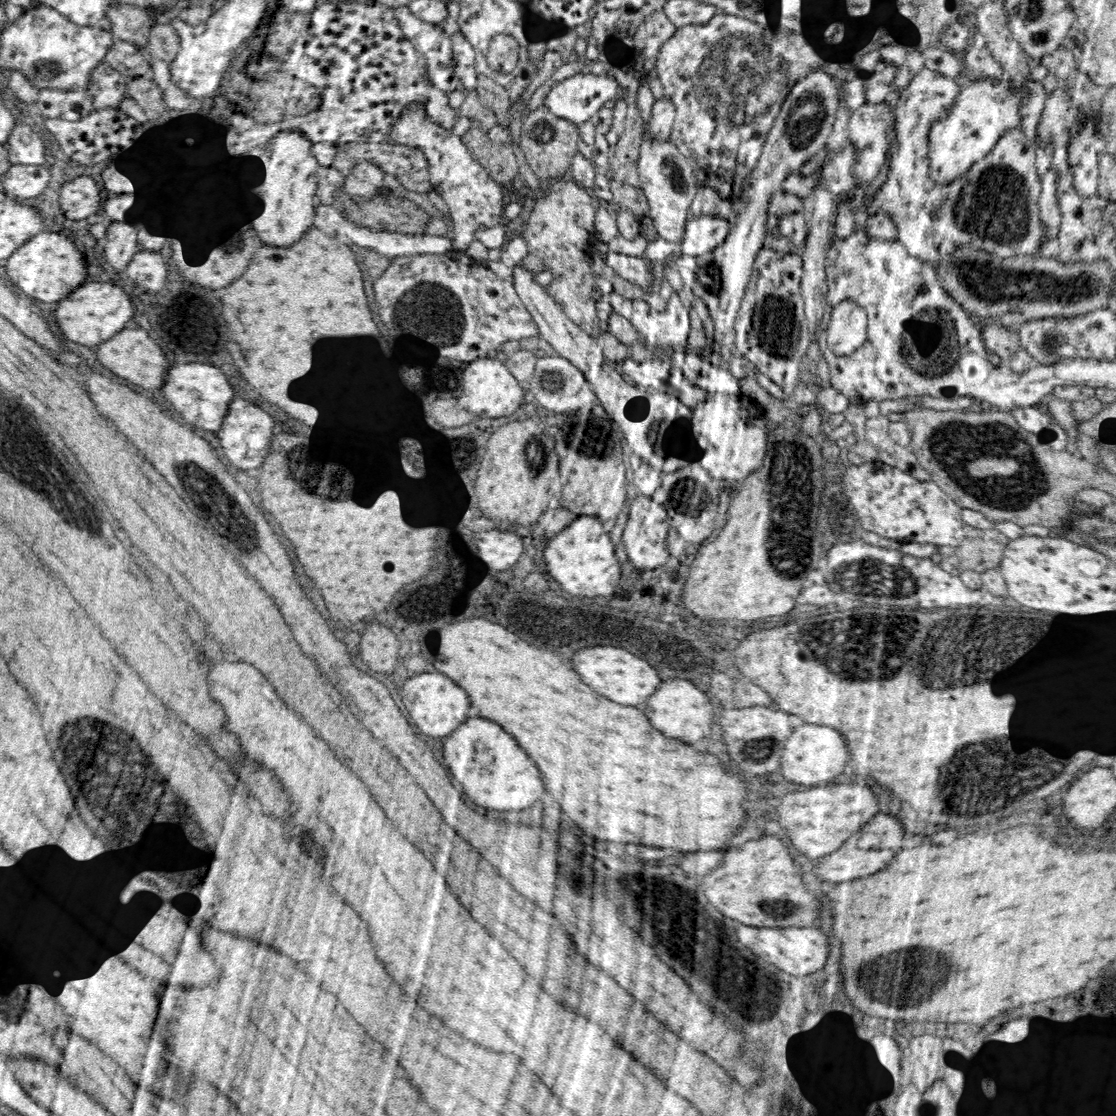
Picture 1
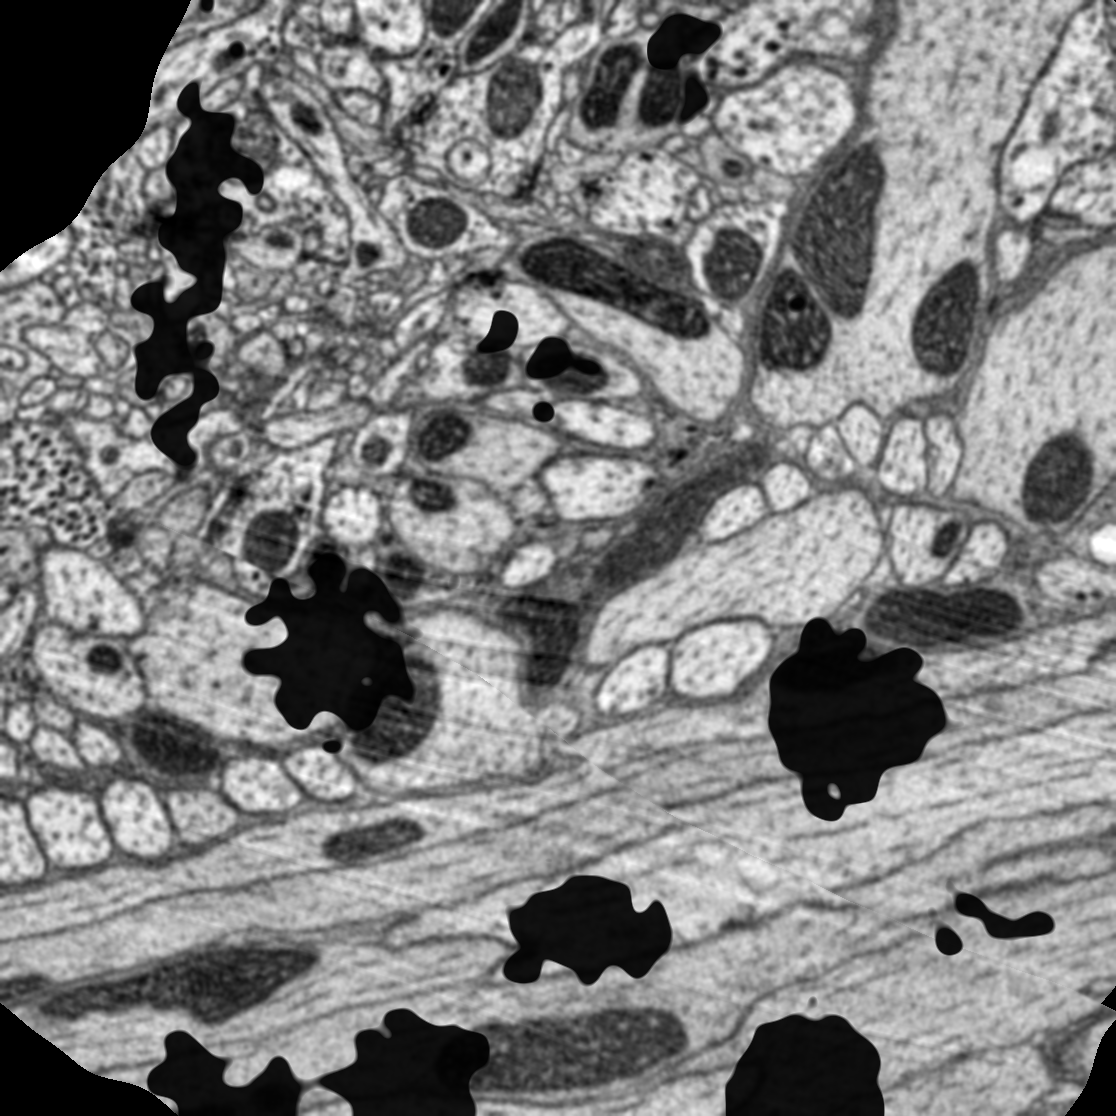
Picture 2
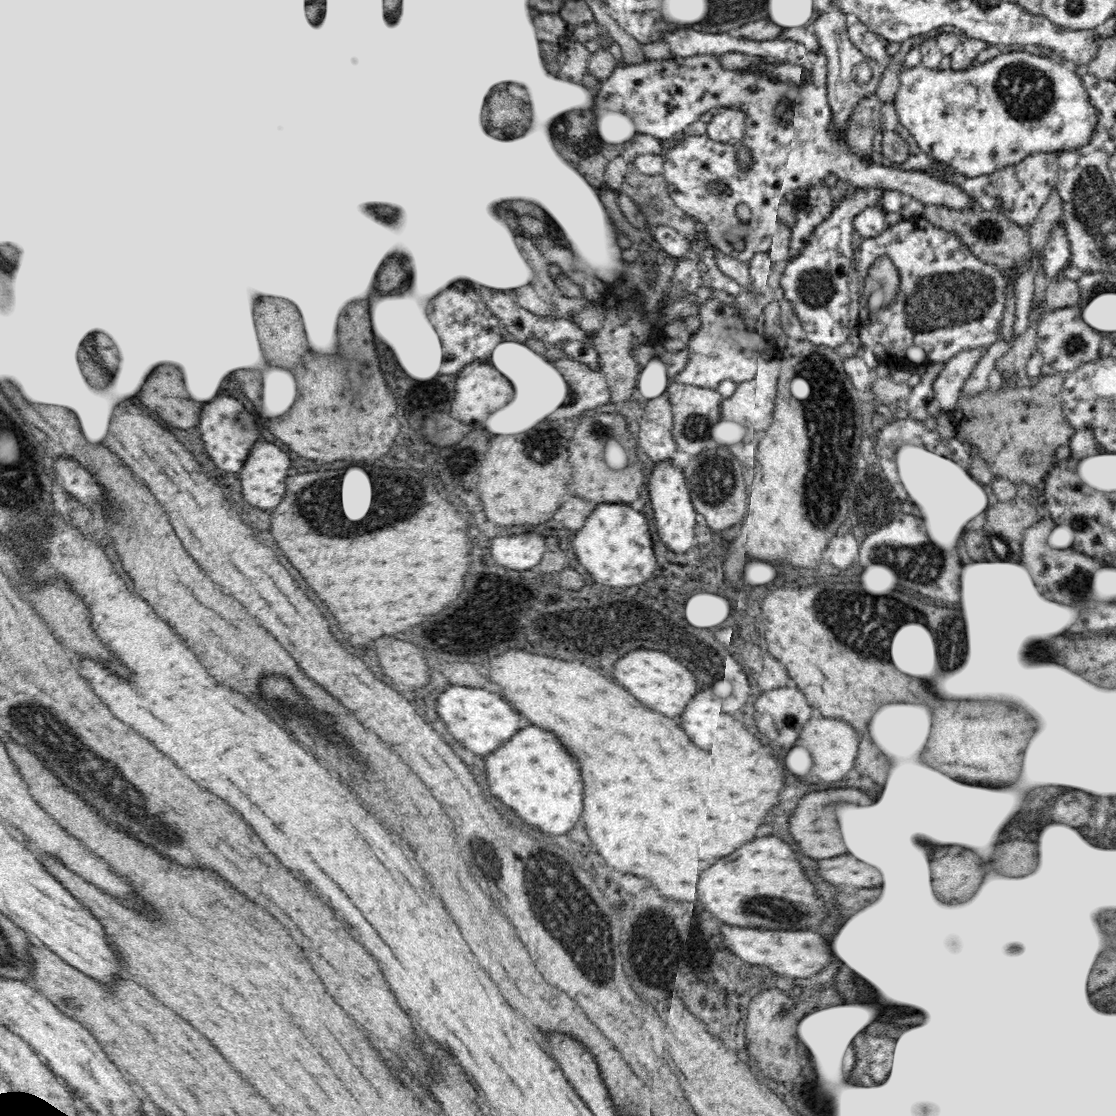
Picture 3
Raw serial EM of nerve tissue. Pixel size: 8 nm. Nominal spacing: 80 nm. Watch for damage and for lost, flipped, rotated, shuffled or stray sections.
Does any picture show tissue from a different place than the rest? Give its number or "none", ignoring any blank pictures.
none

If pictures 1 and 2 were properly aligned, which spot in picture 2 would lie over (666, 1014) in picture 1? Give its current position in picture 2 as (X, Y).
(977, 688)

